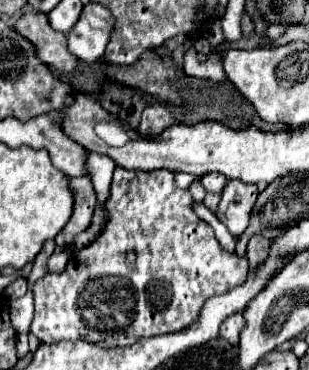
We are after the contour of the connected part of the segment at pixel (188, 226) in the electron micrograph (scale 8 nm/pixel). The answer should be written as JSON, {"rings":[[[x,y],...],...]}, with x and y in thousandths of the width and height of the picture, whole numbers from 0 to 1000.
{"rings":[[[379,449],[346,568],[353,595],[333,632],[294,665],[243,681],[204,735],[152,741],[113,762],[113,854],[94,897],[139,930],[256,914],[320,941],[405,941],[450,914],[586,897],[638,870],[644,838],[676,800],[735,789],[793,762],[806,741],[799,692],[715,676],[689,616],[625,573],[612,514],[579,514],[547,459],[469,470]]]}

